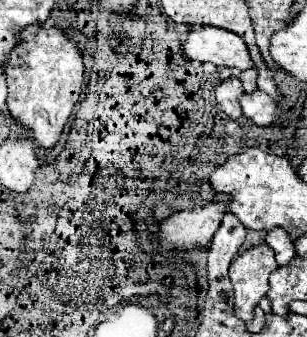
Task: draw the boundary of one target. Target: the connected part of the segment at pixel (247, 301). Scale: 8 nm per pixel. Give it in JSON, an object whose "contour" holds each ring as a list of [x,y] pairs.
{"contour":[[[263,242],[257,244],[229,266],[229,276],[235,290],[235,312],[241,320],[253,320],[253,310],[269,290],[269,276],[277,270],[275,252]]]}

